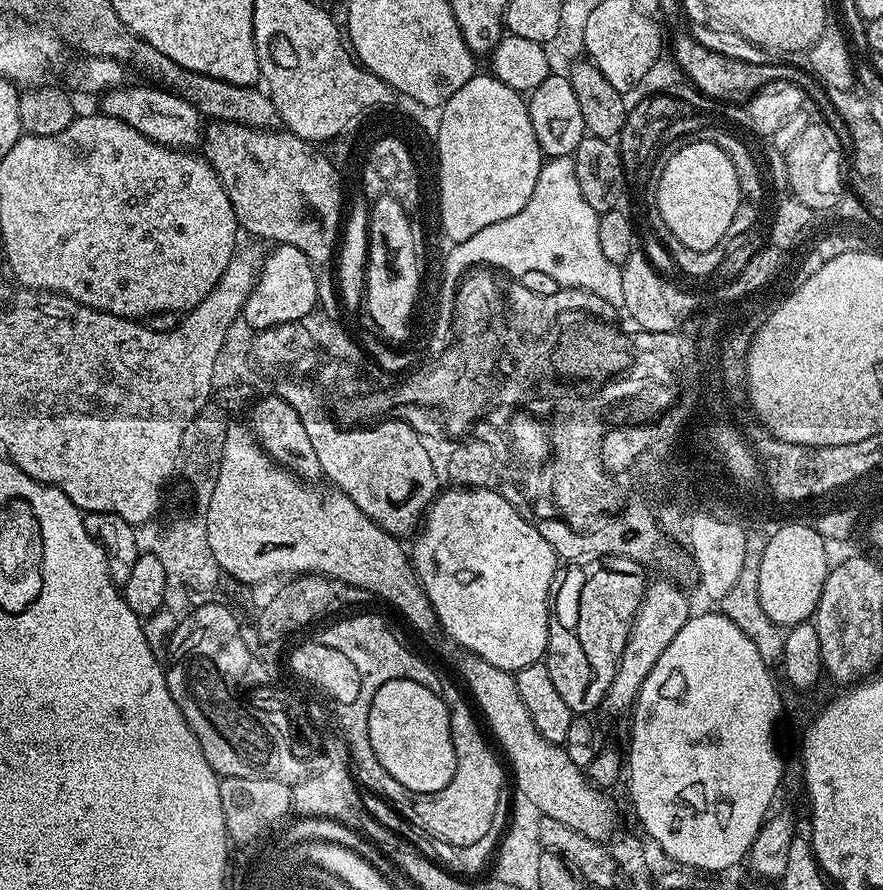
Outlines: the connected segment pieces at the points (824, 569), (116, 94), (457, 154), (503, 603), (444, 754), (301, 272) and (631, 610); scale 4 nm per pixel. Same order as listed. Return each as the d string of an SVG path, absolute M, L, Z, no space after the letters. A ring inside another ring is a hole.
M808 522L781 523L776 533L762 544L758 566L758 598L766 618L787 630L811 621L828 577L830 559L825 538Z
M125 83L119 88L109 88L99 97L99 111L110 118L118 118L134 130L138 130L146 138L158 142L164 148L192 150L201 143L206 132L206 124L194 106L180 96L175 96L167 88ZM196 144L196 145L195 145Z
M476 74L472 80L465 83L457 93L440 108L441 122L434 128L436 134L436 160L440 163L440 199L438 205L440 207L440 227L441 233L449 236L452 244L461 244L466 242L466 238L474 238L474 234L478 234L478 230L486 230L486 226L494 226L494 222L502 222L506 218L510 218L514 214L518 214L518 210L522 210L522 206L526 206L526 202L530 202L530 194L534 194L534 182L538 182L538 174L540 173L540 165L542 163L542 153L538 146L538 138L534 138L534 126L530 126L530 114L525 97L521 93L510 90L510 86L506 86L502 82L498 82L495 76L491 74Z
M445 487L432 501L432 505L428 507L427 512L422 517L422 523L411 541L411 543L413 542L412 548L410 544L410 559L412 568L420 579L422 590L434 610L439 631L444 631L458 647L464 648L460 650L465 653L482 658L486 662L490 662L490 666L501 668L514 674L526 666L543 661L546 642L548 641L548 625L550 623L548 595L552 592L552 579L556 576L558 557L555 550L550 546L550 542L546 542L546 538L542 538L542 534L538 534L536 526L528 521L527 515L524 512L520 513L503 494L503 491L494 488Z
M391 680L386 682L374 694L374 702L370 702L368 715L368 737L370 746L374 746L374 754L378 754L378 762L390 770L390 778L398 778L402 786L406 786L409 794L423 794L442 790L450 778L454 778L454 742L450 730L450 714L448 707L442 702L439 692L430 690L418 682L409 680Z
M276 244L273 249L265 255L264 263L260 265L260 277L242 309L243 323L248 323L252 330L307 321L312 307L314 310L318 304L315 272L305 254L296 245Z
M601 566L585 578L584 585L580 588L580 605L576 608L574 631L578 642L582 642L582 651L590 661L594 686L601 693L610 690L610 682L614 682L614 674L620 669L622 650L628 641L636 611L644 597L645 587L646 582L638 582L630 576L614 578L607 566Z

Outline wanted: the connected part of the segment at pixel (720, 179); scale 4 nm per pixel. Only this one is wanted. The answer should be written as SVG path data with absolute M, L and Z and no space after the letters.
M702 138L681 143L669 156L660 179L656 182L654 203L660 211L659 223L667 227L683 245L690 246L696 251L706 251L718 246L734 219L739 202L740 184L732 161L720 146L706 142Z

